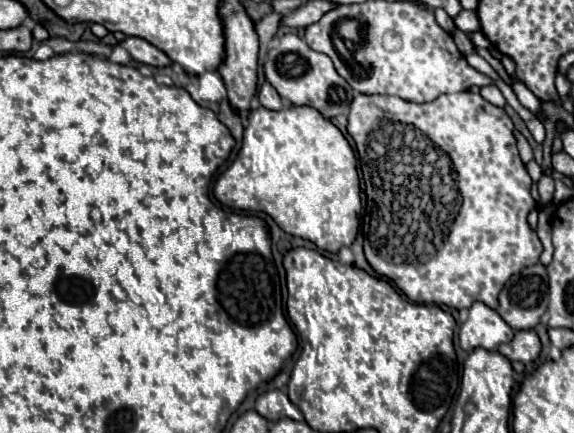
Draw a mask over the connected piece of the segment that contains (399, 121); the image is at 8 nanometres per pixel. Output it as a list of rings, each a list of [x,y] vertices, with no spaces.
[[[456,92],[456,94],[442,94],[440,98],[424,104],[406,102],[398,96],[366,96],[356,94],[350,106],[348,114],[348,134],[352,136],[358,156],[360,156],[360,168],[366,184],[366,212],[362,220],[362,234],[364,234],[364,254],[368,264],[376,270],[376,274],[388,278],[394,282],[396,288],[400,288],[408,300],[422,302],[422,304],[444,304],[450,308],[468,308],[472,302],[480,300],[486,306],[492,306],[496,310],[498,294],[504,288],[504,282],[526,266],[534,266],[542,254],[542,244],[536,236],[536,232],[528,226],[528,214],[534,208],[534,198],[530,194],[532,180],[528,176],[528,170],[524,162],[520,160],[516,140],[514,140],[514,124],[504,112],[504,108],[492,106],[486,102],[480,94],[474,92]]]

